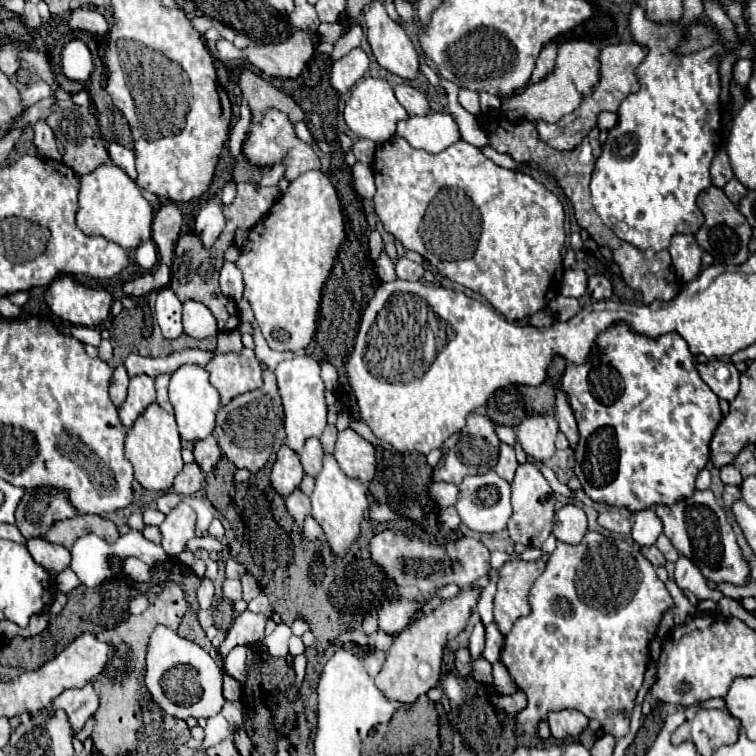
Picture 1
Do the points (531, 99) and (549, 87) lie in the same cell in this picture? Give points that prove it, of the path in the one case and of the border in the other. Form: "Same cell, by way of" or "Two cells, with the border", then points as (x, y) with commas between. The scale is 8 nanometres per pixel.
Same cell, by way of (539, 92)

